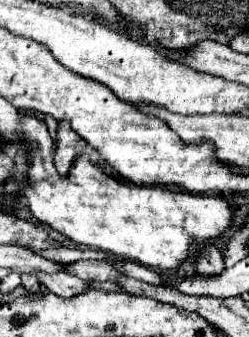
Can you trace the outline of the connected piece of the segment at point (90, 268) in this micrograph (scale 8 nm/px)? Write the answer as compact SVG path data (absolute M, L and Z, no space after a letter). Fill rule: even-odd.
M75 261L65 269L69 275L81 277L85 281L113 281L119 275L119 271L109 261Z

